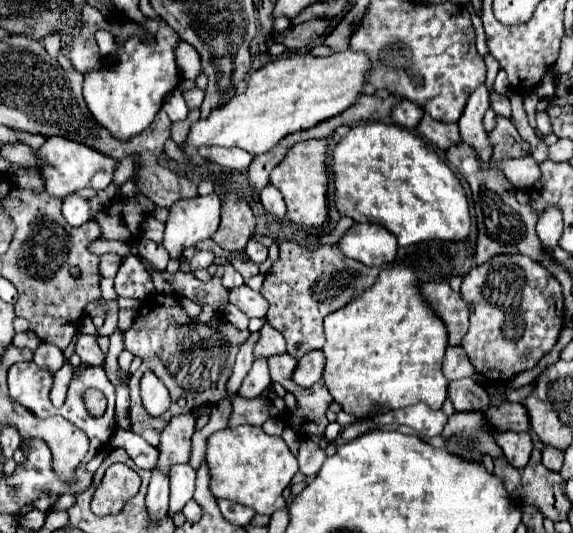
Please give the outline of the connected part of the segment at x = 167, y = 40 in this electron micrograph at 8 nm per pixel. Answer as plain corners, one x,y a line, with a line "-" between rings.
148,19
144,29
156,37
154,45
146,45
138,37
130,37
110,57
112,67
102,67
84,75
84,101
92,117
102,127
108,127
110,135
116,135
116,139
132,139
144,131
154,121
154,115
162,107
166,95
178,85
180,75
172,53
172,47
178,43
176,31
172,31
164,21
152,19

